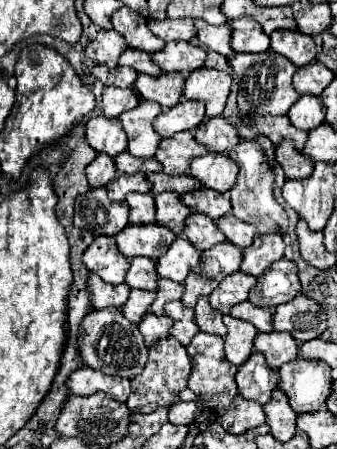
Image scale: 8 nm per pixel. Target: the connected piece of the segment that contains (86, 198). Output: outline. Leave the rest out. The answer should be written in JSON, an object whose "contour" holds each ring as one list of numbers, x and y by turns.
{"contour":[[90,189,76,197,74,225,90,231,94,237,114,237,128,225,128,205,126,201,110,201,106,189]]}

